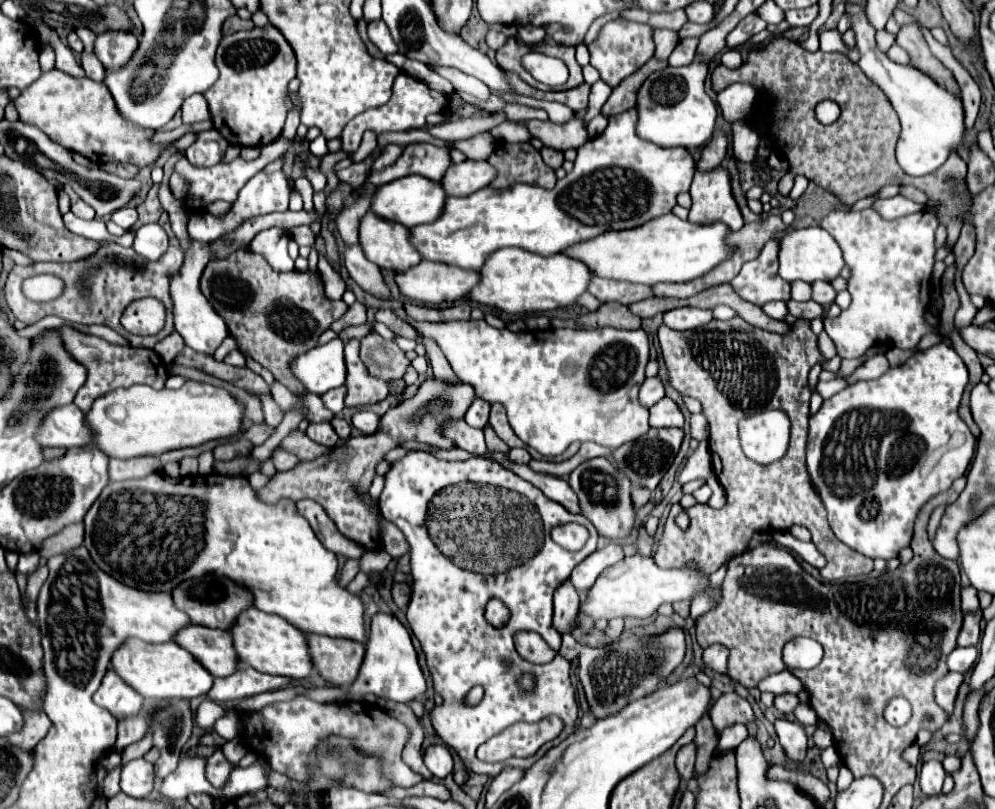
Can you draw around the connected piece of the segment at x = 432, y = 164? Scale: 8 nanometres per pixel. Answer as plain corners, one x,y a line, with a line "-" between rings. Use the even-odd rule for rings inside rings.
425,142
423,144
409,144
403,150
401,158
393,166
385,168
383,172
371,172
369,180
375,186
383,186
383,184
389,184
397,178
403,178
409,174
419,174
419,176
439,182
449,166
451,166
449,148
433,146
433,144
425,144

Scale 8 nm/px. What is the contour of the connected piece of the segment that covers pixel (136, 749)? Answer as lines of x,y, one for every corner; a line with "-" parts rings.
149,728
143,740
139,740
139,742
135,742
135,744
131,744
131,746
127,746
127,748
123,750
123,754
121,754
121,756
123,756
123,764
129,762
129,760
133,760
133,758
145,756
151,748
153,748
153,736
151,736
151,728

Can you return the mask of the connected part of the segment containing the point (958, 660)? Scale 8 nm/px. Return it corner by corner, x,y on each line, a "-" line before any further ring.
967,646
967,648
955,648
949,656
947,656
947,668
953,672
967,672
973,668
975,660
979,656
977,646

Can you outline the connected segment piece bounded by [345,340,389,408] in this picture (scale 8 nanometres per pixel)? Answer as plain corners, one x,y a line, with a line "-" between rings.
349,340
345,344
345,364
347,364
347,396
345,406
365,406
381,402
389,394
385,380
371,376
359,358
359,340

